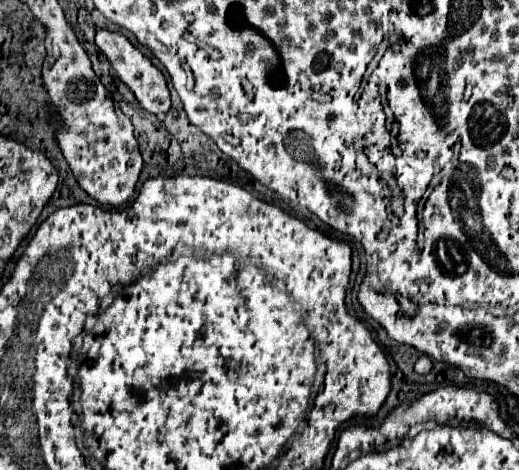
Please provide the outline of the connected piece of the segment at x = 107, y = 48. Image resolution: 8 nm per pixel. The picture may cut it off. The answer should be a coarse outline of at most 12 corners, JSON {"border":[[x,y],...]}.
{"border":[[99,29],[95,45],[139,105],[171,107],[163,73],[121,33]]}

